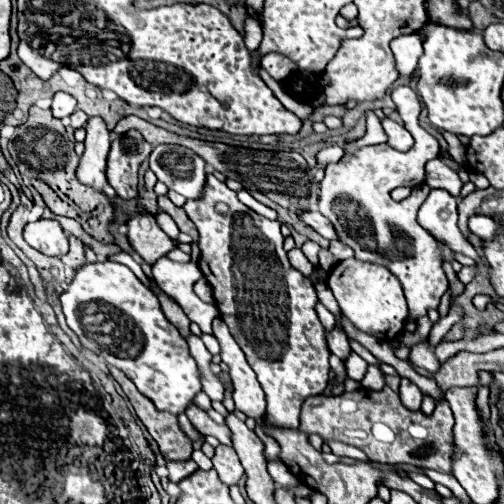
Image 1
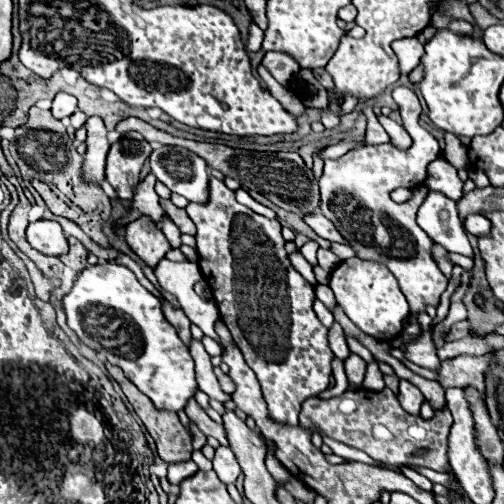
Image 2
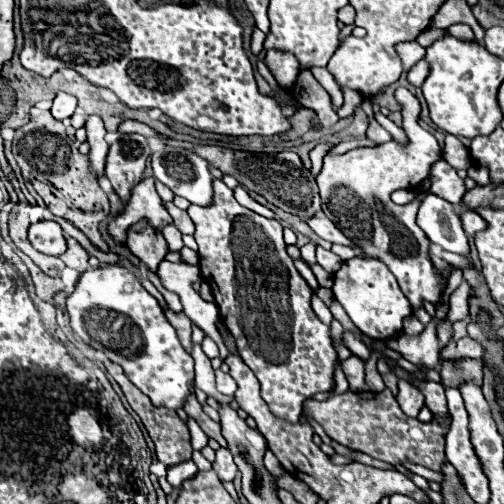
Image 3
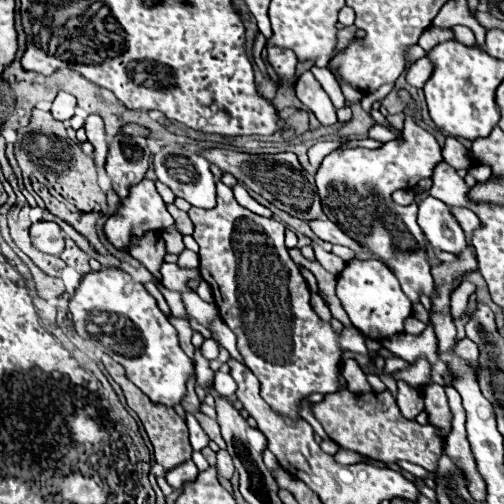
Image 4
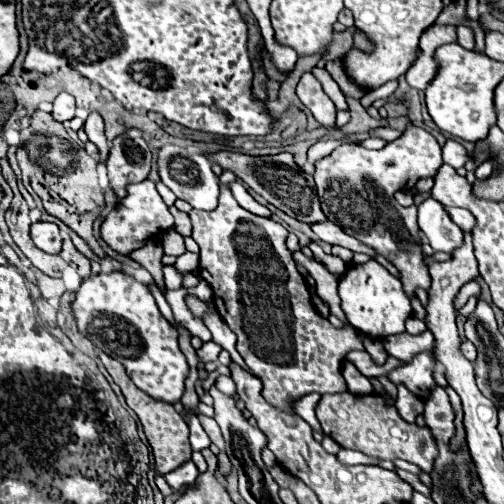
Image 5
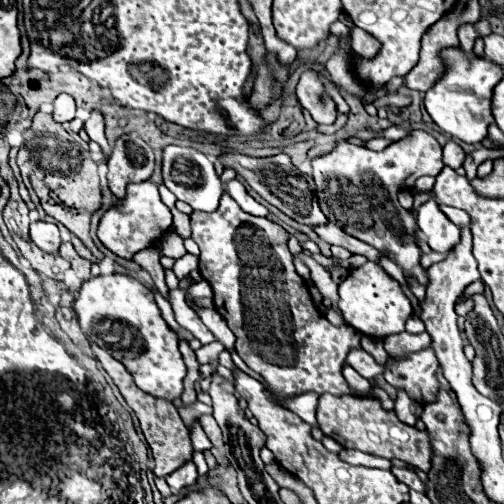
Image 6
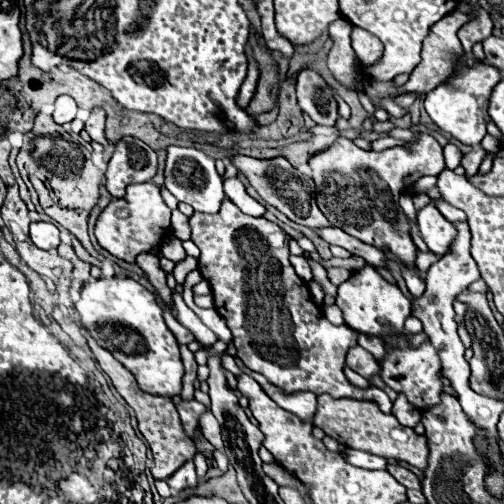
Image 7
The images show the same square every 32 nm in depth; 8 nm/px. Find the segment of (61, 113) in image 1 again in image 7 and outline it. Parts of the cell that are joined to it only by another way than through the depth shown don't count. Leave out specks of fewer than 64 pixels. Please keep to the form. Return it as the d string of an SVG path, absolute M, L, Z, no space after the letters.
M60 96L54 104L54 122L56 124L66 124L72 122L76 116L76 102L70 96Z

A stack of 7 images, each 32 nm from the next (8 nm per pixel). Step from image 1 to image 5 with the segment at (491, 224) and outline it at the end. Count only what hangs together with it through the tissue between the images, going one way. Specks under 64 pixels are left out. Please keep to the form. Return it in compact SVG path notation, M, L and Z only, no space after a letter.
M446 208L446 212L448 212L448 216L452 216L452 222L454 224L458 224L462 230L472 230L472 226L474 226L474 218L472 218L472 214L468 212L468 210L462 210L462 208Z

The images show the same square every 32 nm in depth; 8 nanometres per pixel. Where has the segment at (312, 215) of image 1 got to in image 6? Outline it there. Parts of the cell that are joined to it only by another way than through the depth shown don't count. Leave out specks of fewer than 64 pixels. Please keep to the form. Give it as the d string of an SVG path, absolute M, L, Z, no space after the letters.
M326 224L326 226L318 226L314 228L314 232L326 240L328 244L336 244L336 246L342 246L346 250L350 250L352 254L362 254L366 256L370 262L380 262L380 252L376 252L376 248L372 248L370 244L364 244L352 236L348 236L342 228L338 228L336 224Z

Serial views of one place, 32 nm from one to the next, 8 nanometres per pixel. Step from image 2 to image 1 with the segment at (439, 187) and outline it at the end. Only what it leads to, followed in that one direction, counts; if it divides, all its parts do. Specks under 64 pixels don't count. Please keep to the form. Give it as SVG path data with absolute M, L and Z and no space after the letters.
M434 158L426 164L426 184L430 188L440 188L446 190L452 196L460 196L462 190L462 180L458 178L456 170L450 168L442 158Z

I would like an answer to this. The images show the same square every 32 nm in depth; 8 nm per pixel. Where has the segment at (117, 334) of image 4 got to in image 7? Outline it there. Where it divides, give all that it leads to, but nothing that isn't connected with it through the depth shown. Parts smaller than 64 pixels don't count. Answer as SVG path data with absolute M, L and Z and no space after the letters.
M100 278L88 282L82 288L82 296L76 302L76 310L82 316L82 326L90 332L102 348L106 348L118 362L122 362L138 380L140 388L148 394L168 396L180 394L184 366L174 334L168 330L162 318L162 308L154 294L132 278Z

